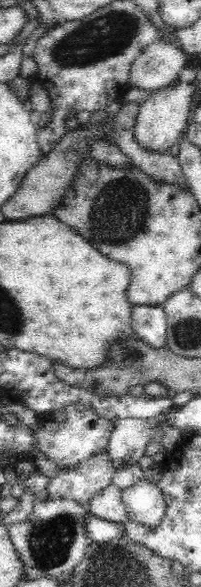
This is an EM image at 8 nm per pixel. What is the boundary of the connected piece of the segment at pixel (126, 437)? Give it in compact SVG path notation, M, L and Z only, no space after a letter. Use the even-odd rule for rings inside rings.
M126 418L114 422L106 453L114 469L122 469L138 463L144 449L152 439L159 439L160 432L146 419Z

